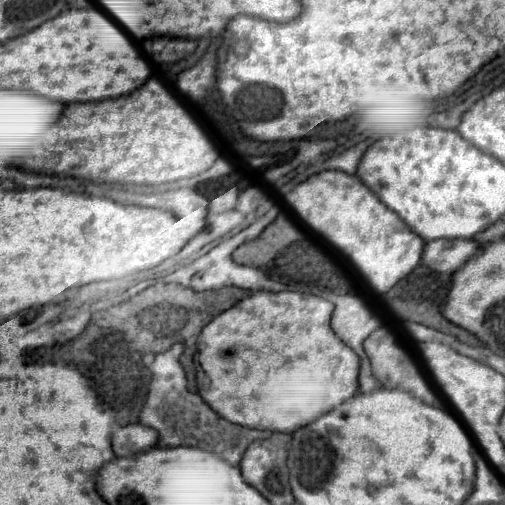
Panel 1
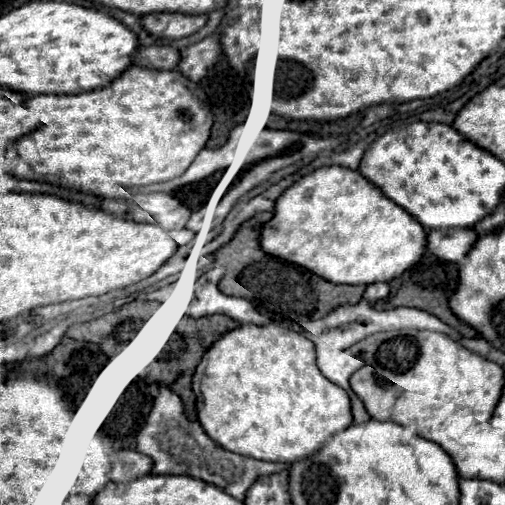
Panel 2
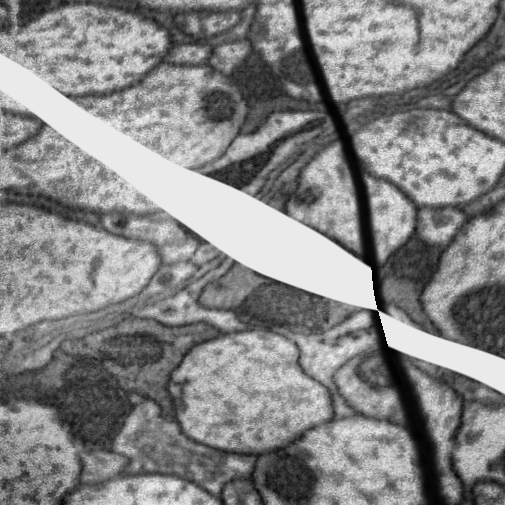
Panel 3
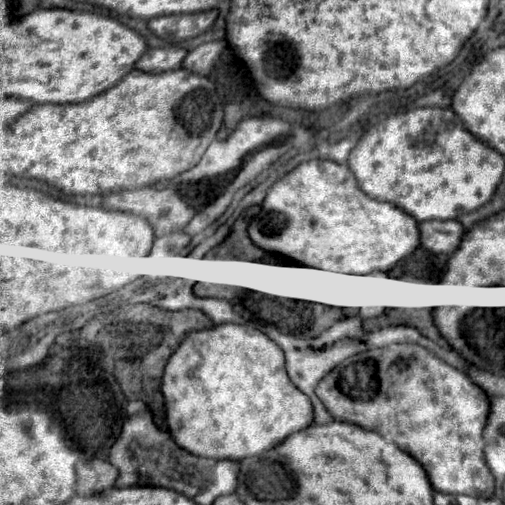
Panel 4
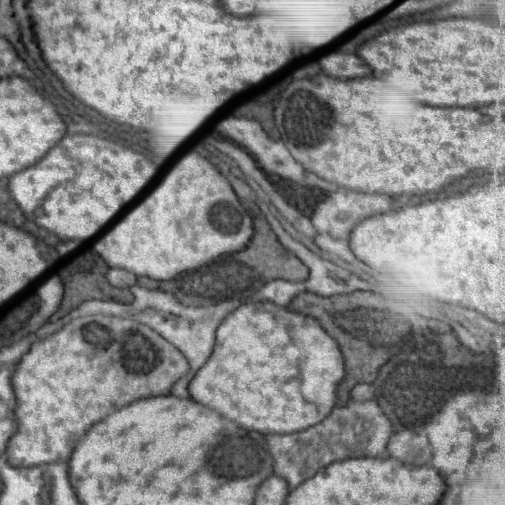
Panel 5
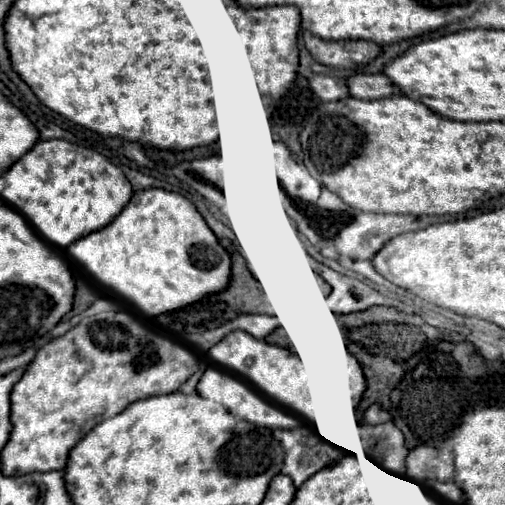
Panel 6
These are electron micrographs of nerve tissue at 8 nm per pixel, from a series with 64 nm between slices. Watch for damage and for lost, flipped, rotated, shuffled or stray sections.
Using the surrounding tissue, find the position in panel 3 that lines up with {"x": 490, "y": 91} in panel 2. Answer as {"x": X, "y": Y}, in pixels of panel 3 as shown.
{"x": 488, "y": 79}

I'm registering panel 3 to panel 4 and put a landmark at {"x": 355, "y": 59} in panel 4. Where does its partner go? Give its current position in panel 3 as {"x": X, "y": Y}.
{"x": 344, "y": 76}

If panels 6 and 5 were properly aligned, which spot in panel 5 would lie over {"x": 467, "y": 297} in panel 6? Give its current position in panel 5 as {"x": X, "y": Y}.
{"x": 458, "y": 287}

